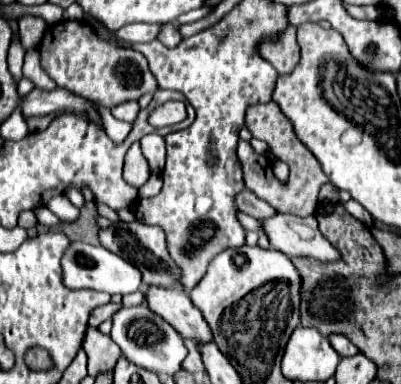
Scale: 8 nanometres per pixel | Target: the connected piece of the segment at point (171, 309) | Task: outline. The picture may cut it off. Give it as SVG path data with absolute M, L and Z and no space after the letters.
M148 287L146 291L148 307L166 319L182 337L188 337L196 343L212 341L212 331L200 311L190 303L188 293L182 287Z

